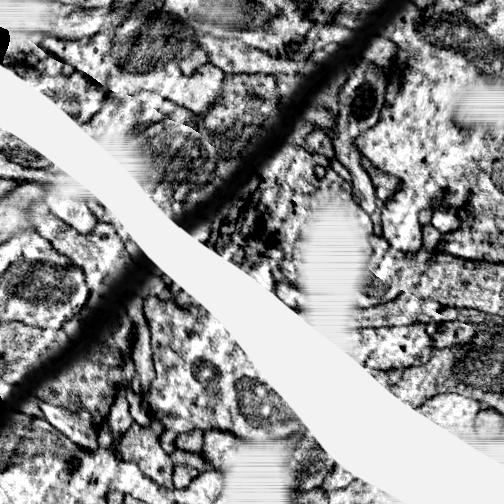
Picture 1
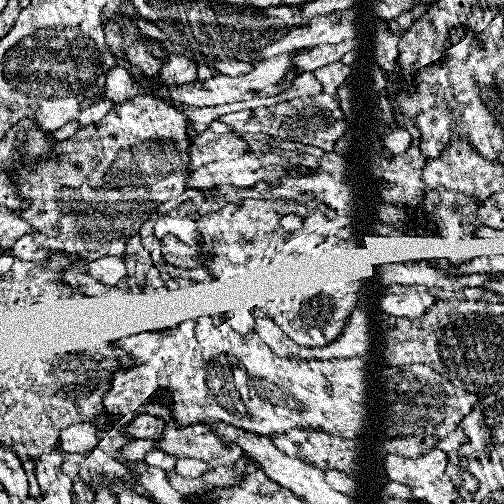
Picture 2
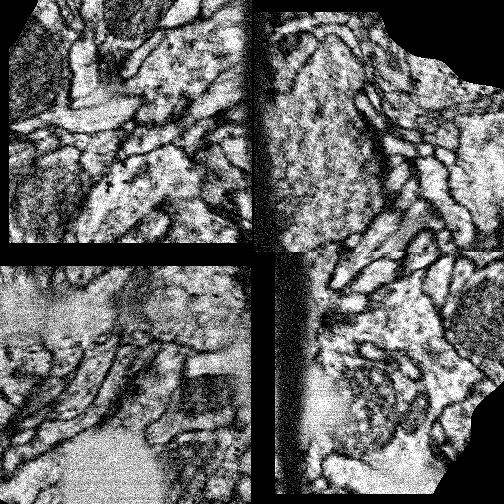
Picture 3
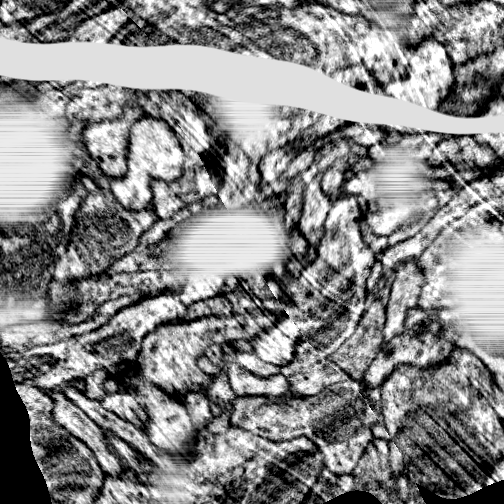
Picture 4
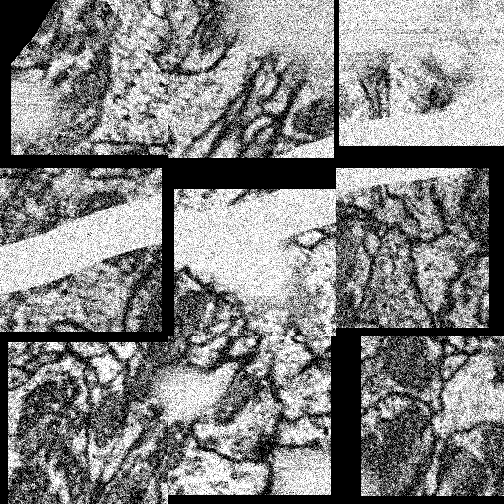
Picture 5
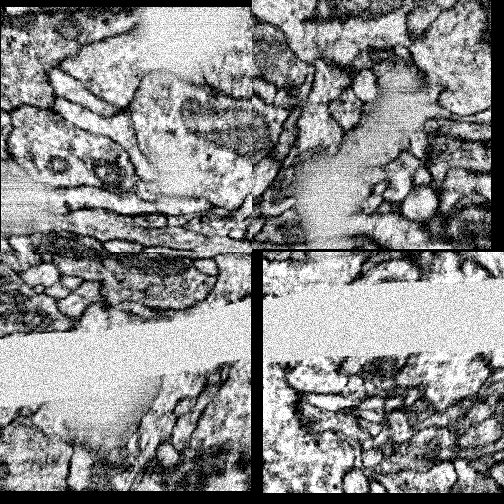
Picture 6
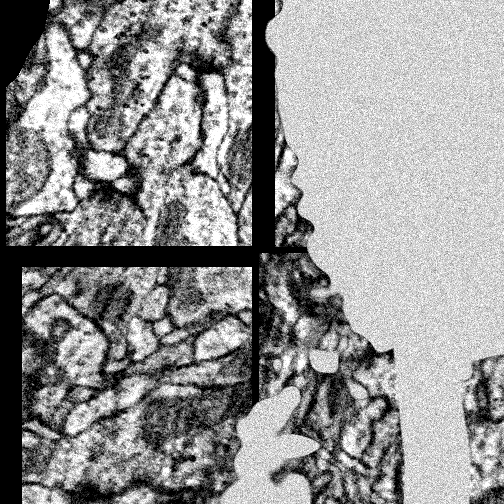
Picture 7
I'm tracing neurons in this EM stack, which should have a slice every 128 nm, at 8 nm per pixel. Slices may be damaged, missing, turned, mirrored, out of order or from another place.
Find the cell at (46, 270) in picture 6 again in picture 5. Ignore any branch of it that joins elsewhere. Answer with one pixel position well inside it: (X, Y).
(108, 368)

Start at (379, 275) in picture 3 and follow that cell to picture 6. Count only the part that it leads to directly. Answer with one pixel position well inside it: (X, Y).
(355, 485)

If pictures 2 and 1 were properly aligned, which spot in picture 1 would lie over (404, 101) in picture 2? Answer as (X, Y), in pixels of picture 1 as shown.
(476, 63)

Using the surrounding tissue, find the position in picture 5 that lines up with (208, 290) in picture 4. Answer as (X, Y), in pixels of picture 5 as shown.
(224, 356)

